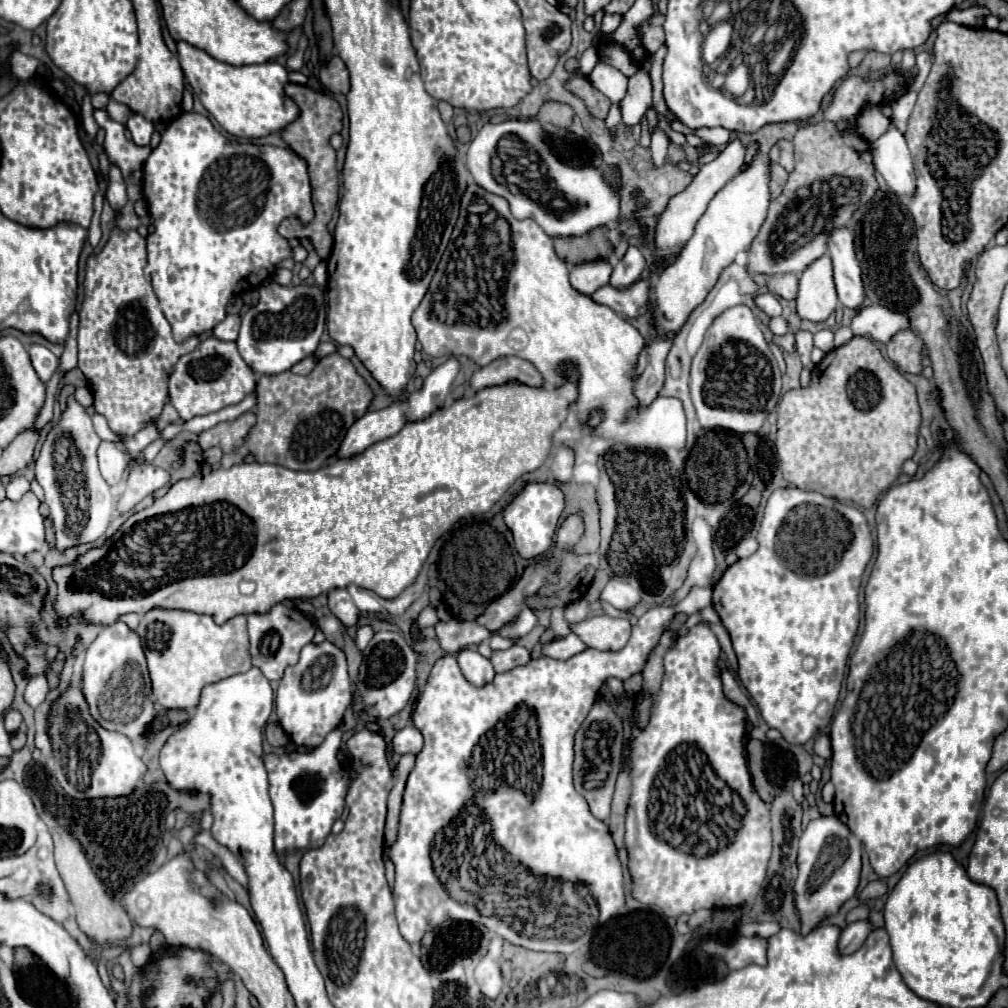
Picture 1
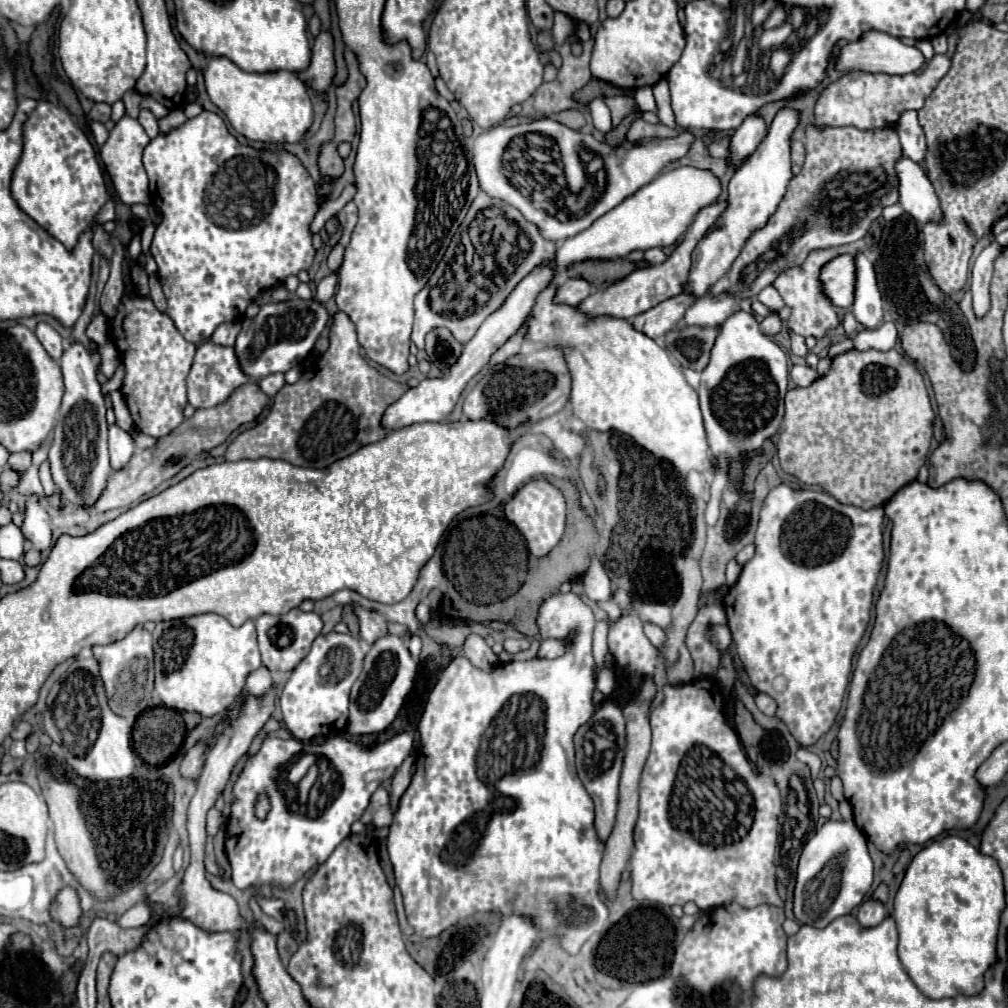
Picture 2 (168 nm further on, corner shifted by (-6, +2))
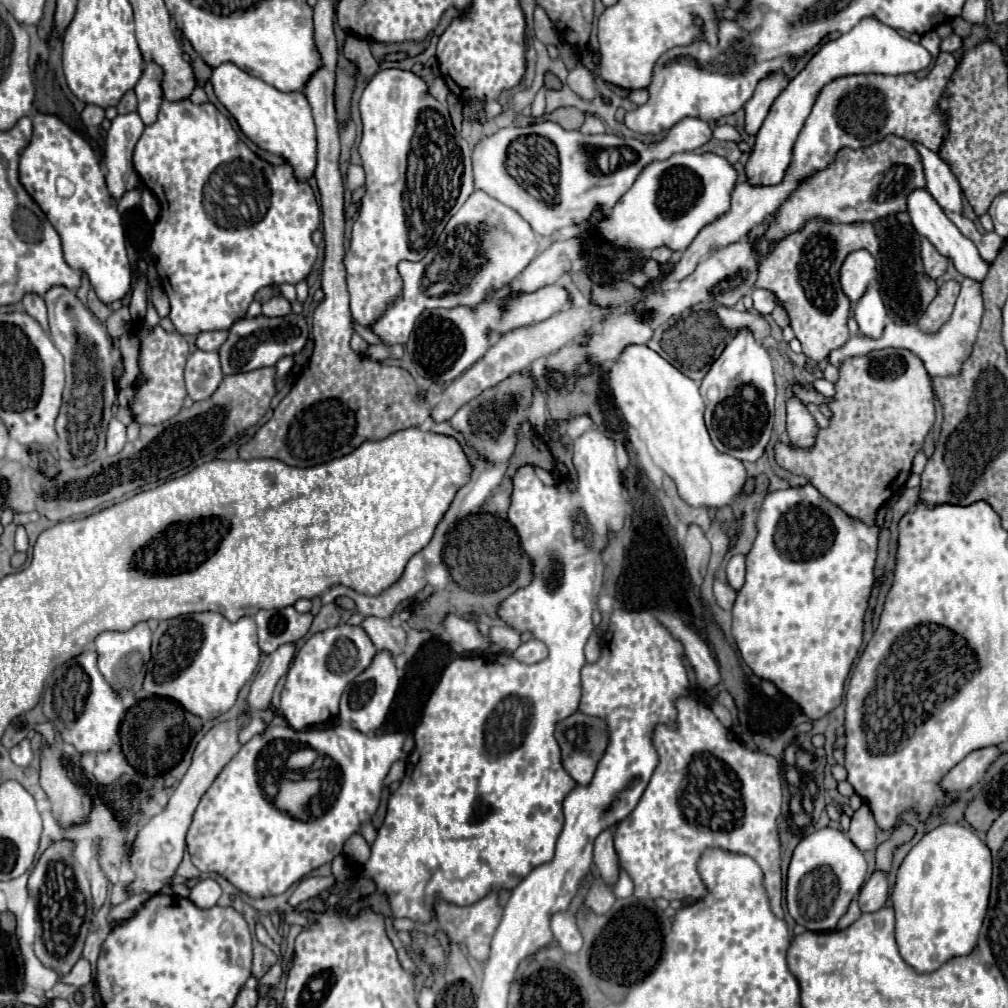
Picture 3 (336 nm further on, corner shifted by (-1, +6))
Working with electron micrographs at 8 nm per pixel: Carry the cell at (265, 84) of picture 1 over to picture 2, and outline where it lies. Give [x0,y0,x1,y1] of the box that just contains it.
[203,57,313,143]

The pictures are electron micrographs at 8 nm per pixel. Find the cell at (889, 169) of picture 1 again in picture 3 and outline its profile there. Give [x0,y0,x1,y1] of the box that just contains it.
[908,189,990,283]

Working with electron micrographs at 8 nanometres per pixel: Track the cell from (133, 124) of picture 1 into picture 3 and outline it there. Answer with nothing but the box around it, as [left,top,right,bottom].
[136,63,164,125]

